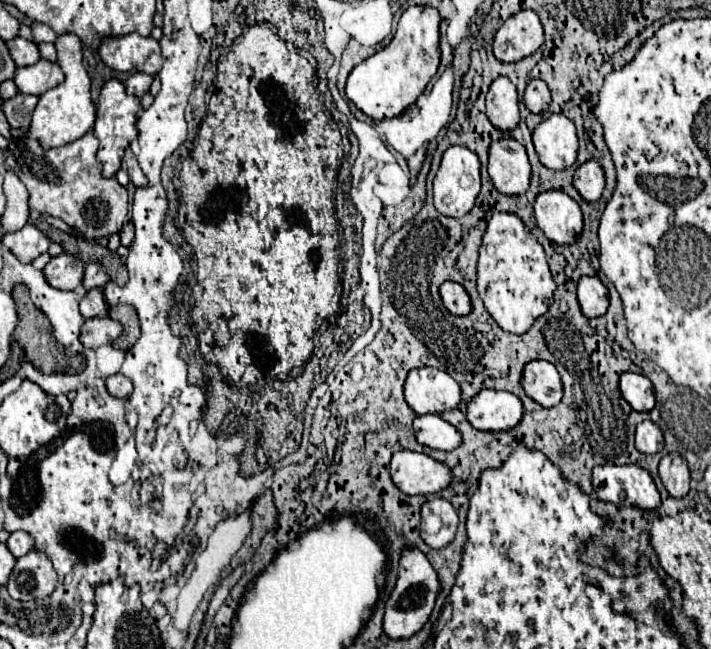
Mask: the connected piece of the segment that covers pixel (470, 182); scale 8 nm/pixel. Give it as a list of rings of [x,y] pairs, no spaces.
[[[453,145],[443,153],[439,171],[433,181],[433,193],[435,193],[435,209],[447,217],[463,217],[469,213],[475,205],[475,199],[479,195],[481,177],[479,177],[479,157],[469,151],[467,147]]]

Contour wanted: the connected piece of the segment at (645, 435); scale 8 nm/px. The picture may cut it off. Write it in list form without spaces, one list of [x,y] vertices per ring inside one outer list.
[[[645,419],[637,425],[635,441],[637,441],[637,449],[641,453],[659,453],[665,445],[661,427],[657,423],[653,423],[651,419]]]

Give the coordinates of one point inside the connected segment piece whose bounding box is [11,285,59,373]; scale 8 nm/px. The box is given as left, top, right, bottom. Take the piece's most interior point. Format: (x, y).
(33, 332)

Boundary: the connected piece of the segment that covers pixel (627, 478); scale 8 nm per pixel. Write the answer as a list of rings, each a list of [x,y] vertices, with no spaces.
[[[597,465],[593,467],[593,489],[599,501],[639,505],[641,509],[659,507],[659,491],[639,465]]]

